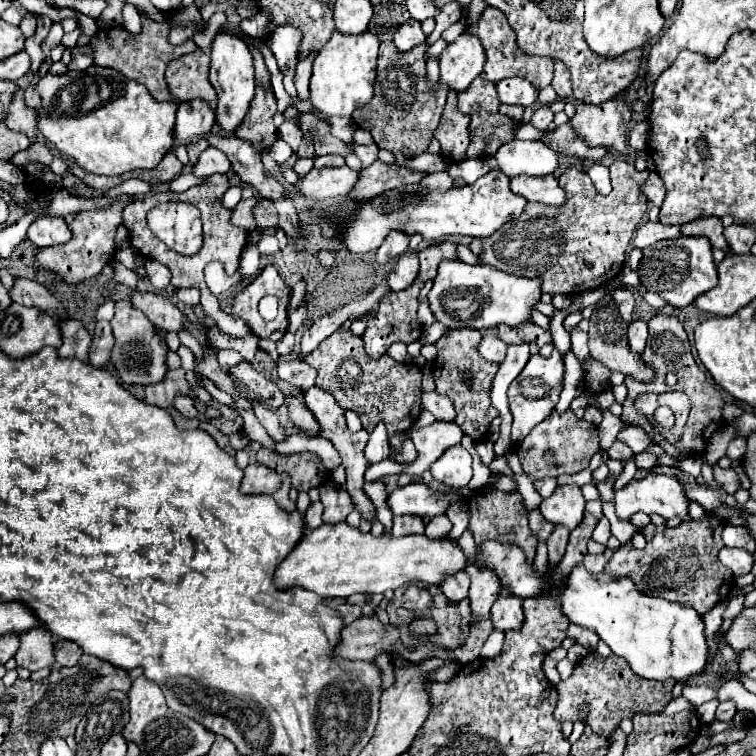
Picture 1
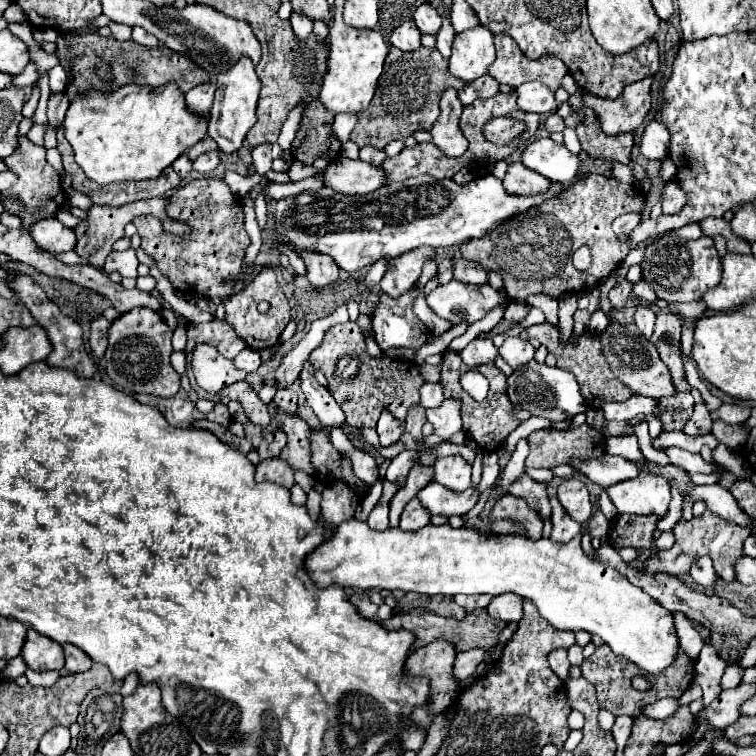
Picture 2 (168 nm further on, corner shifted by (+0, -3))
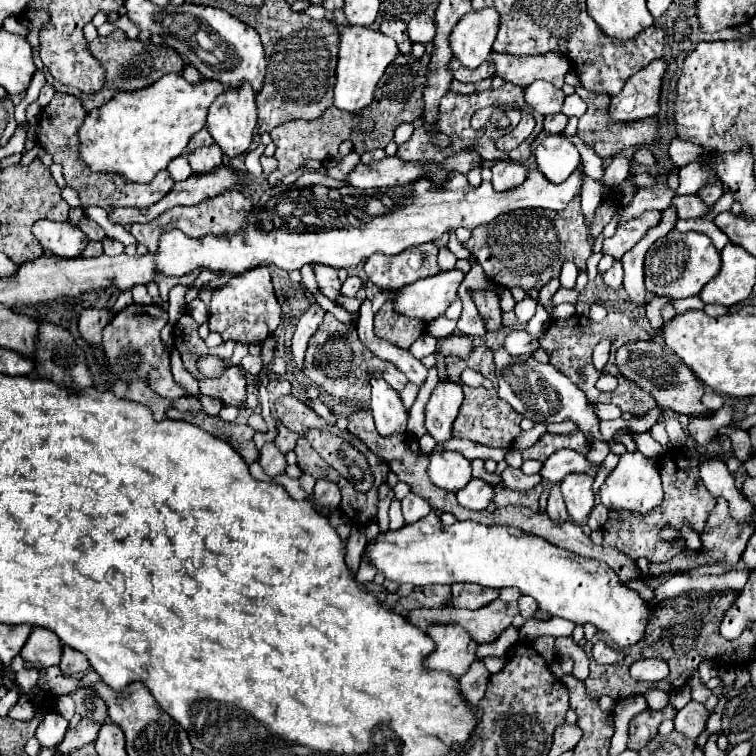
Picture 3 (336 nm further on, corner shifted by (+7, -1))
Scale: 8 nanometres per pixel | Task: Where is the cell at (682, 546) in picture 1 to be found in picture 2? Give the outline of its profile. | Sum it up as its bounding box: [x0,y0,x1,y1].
[643,510,749,578]

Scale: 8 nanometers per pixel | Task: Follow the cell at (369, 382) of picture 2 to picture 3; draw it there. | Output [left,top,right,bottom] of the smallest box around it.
[302,314,406,406]

